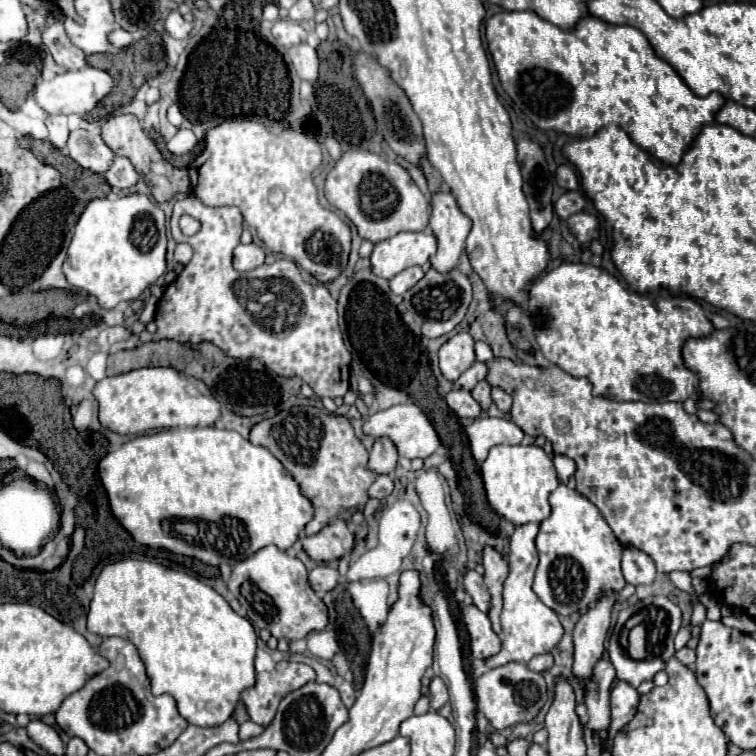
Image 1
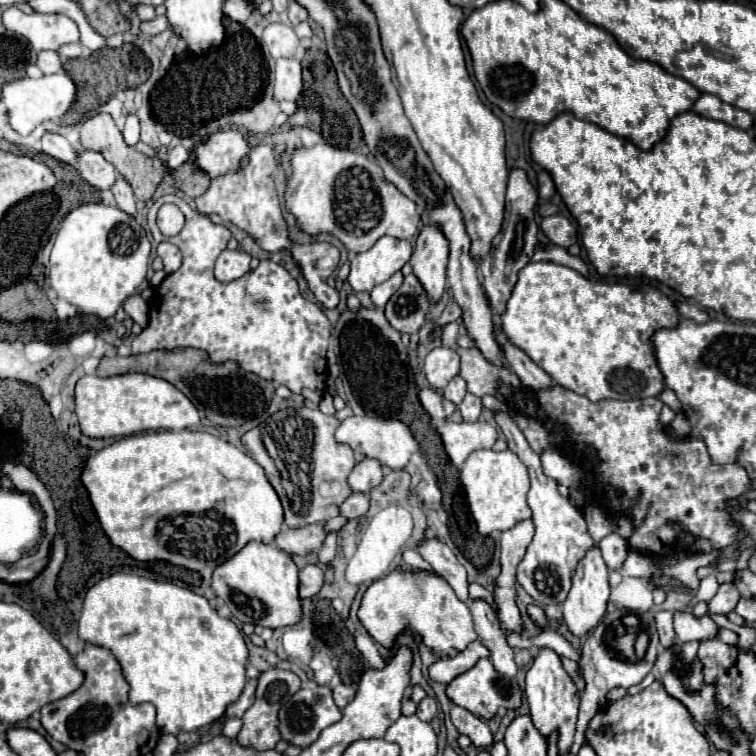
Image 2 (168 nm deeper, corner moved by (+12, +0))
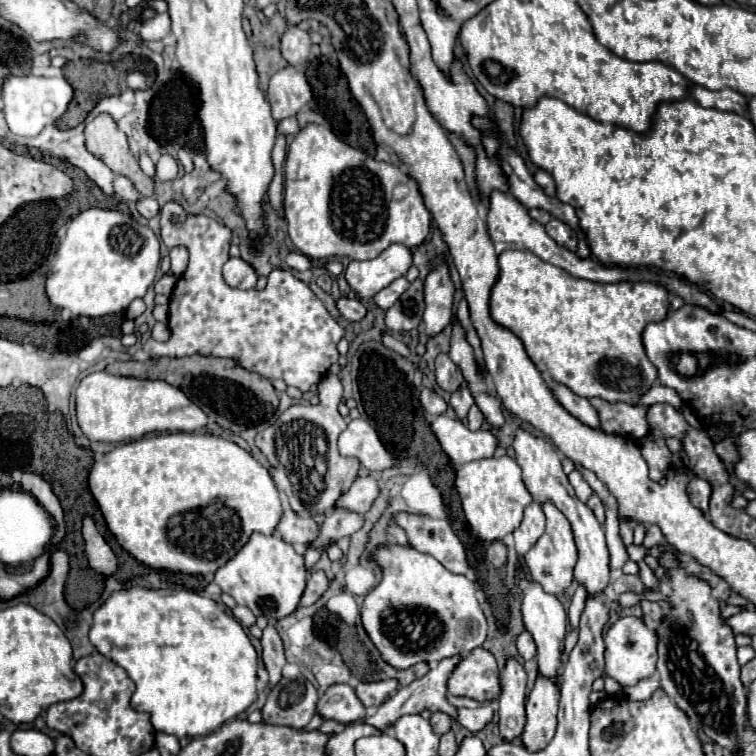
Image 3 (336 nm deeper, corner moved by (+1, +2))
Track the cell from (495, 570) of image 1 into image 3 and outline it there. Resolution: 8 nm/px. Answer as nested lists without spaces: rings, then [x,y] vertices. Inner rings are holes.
[[[507,657],[505,669],[501,671],[503,693],[499,697],[499,729],[505,741],[511,741],[521,735],[525,725],[525,685],[527,673],[525,667]]]

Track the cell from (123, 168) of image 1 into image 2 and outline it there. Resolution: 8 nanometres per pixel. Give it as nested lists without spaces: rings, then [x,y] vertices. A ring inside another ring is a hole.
[[[118,177],[118,181],[114,183],[112,193],[114,193],[114,199],[116,199],[118,207],[120,207],[124,213],[136,217],[136,199],[134,199],[132,187],[128,187],[128,183],[126,183],[122,177]]]

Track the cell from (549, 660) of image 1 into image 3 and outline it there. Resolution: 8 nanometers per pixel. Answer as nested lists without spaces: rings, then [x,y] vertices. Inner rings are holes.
[[[523,631],[523,633],[517,637],[517,649],[519,649],[519,655],[521,655],[525,661],[529,661],[529,659],[533,659],[533,657],[537,655],[537,647],[535,647],[535,641],[533,641],[531,633]]]

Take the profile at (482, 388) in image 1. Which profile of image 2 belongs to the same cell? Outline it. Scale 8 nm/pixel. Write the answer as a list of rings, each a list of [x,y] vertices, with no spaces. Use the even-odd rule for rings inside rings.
[[[466,393],[464,401],[460,403],[458,409],[460,409],[464,421],[476,421],[480,417],[480,411],[482,411],[482,401],[480,401],[480,397],[476,397],[472,393]]]

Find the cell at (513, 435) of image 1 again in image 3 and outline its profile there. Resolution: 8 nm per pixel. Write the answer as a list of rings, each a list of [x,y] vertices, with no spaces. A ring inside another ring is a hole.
[[[447,415],[435,417],[435,421],[431,421],[431,429],[435,431],[443,451],[449,455],[451,466],[455,470],[469,461],[491,457],[497,449],[499,437],[493,429],[471,431],[459,419],[451,419]]]

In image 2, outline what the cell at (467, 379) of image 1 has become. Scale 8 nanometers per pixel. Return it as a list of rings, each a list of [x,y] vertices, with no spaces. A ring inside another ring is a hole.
[[[454,377],[454,379],[446,385],[446,389],[442,391],[442,395],[444,395],[448,401],[460,405],[462,399],[464,399],[464,395],[466,395],[466,381],[464,381],[462,377]]]

